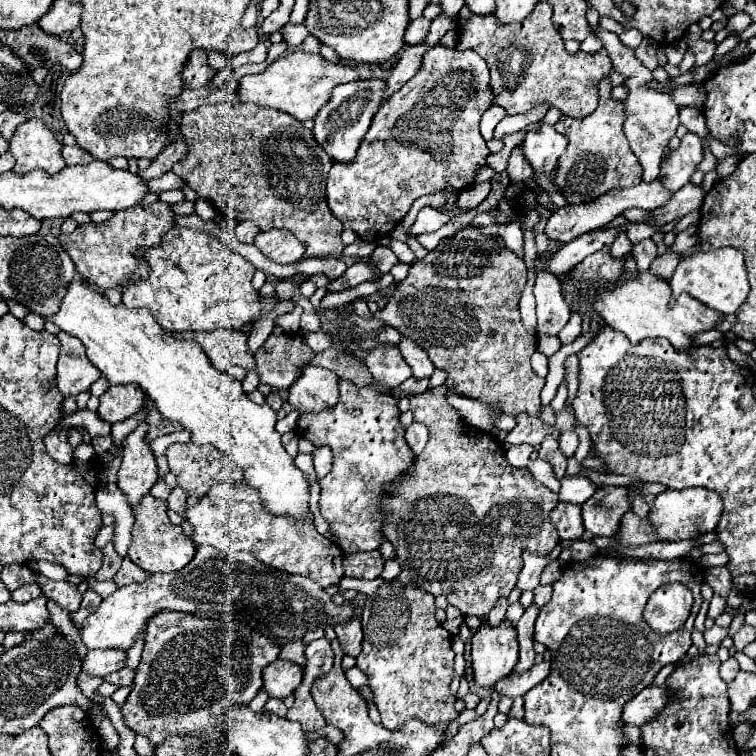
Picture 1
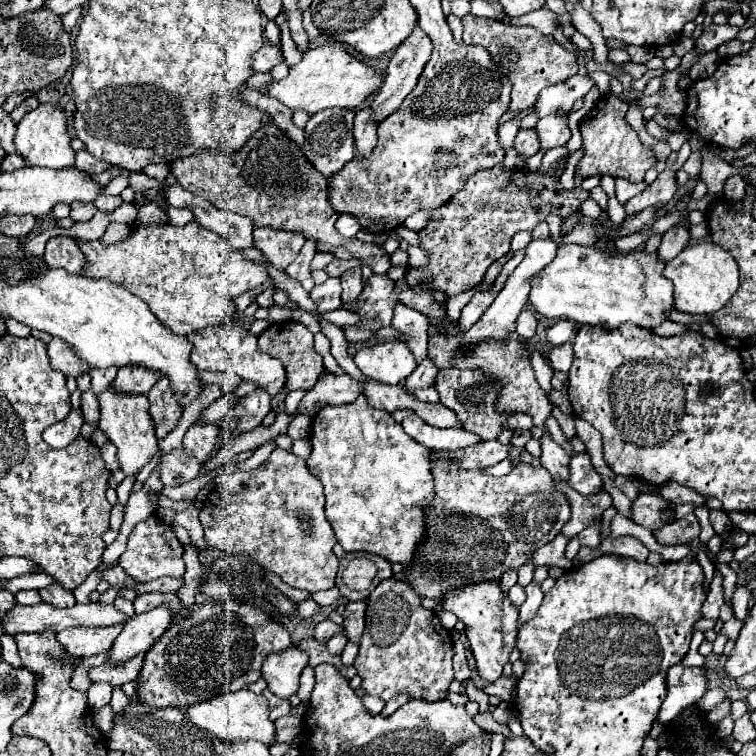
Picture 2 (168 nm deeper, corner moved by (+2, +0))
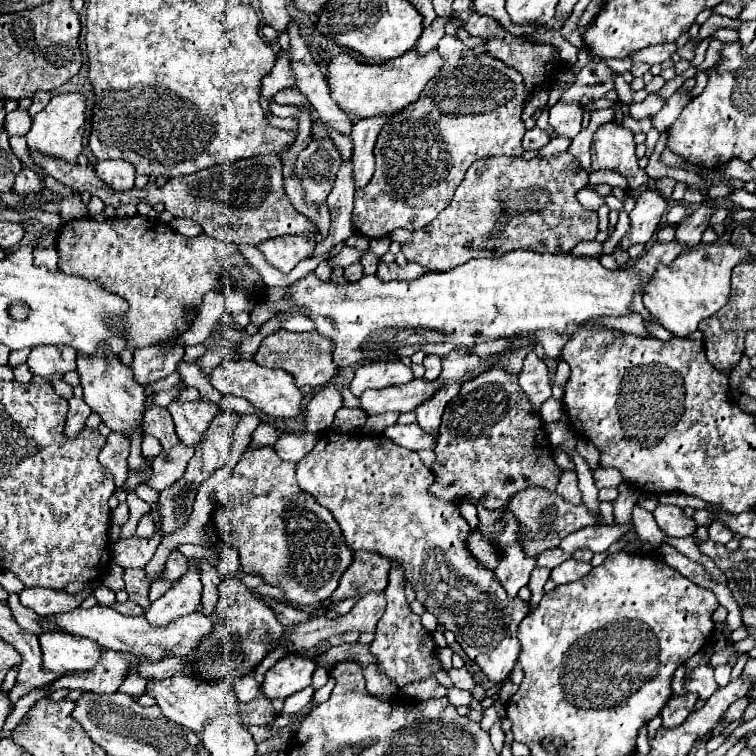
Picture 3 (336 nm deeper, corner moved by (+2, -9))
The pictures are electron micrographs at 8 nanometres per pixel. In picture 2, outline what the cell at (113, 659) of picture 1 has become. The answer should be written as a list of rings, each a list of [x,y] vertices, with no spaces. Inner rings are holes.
[[[167,603],[135,615],[133,619],[129,619],[123,627],[123,631],[119,633],[119,637],[115,639],[113,647],[111,647],[111,663],[123,663],[131,657],[135,657],[137,653],[145,653],[151,649],[151,645],[155,643],[155,639],[161,637],[161,633],[167,629],[171,621],[171,609]]]

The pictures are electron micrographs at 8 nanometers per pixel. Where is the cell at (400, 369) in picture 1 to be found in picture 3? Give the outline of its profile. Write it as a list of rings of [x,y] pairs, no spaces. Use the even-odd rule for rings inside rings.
[[[383,360],[383,362],[369,362],[355,370],[355,378],[351,380],[351,392],[355,396],[361,396],[367,388],[385,388],[395,384],[407,384],[415,376],[409,366],[405,366],[401,360]]]

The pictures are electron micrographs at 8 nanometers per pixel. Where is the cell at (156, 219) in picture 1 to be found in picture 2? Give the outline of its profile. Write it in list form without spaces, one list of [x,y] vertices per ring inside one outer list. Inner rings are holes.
[[[53,237],[45,245],[45,261],[49,267],[63,267],[69,273],[83,275],[85,257],[81,255],[77,241],[71,237]]]

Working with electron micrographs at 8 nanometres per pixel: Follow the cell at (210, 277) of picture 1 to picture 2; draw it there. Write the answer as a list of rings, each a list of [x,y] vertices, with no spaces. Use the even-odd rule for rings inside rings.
[[[195,221],[187,223],[185,227],[173,227],[173,225],[133,225],[127,239],[115,243],[115,245],[103,245],[101,239],[97,241],[81,241],[79,249],[85,255],[85,275],[99,279],[111,279],[125,289],[129,289],[133,295],[141,297],[151,313],[175,335],[189,335],[193,331],[199,331],[209,325],[223,325],[233,313],[235,303],[233,299],[249,289],[259,287],[263,281],[269,279],[267,271],[249,261],[241,251],[233,249],[221,235],[203,229]]]

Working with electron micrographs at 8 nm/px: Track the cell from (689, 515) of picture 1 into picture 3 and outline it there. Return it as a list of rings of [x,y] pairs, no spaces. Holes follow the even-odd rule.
[[[714,520],[708,528],[709,538],[719,544],[727,544],[733,538],[733,532],[721,520]]]

